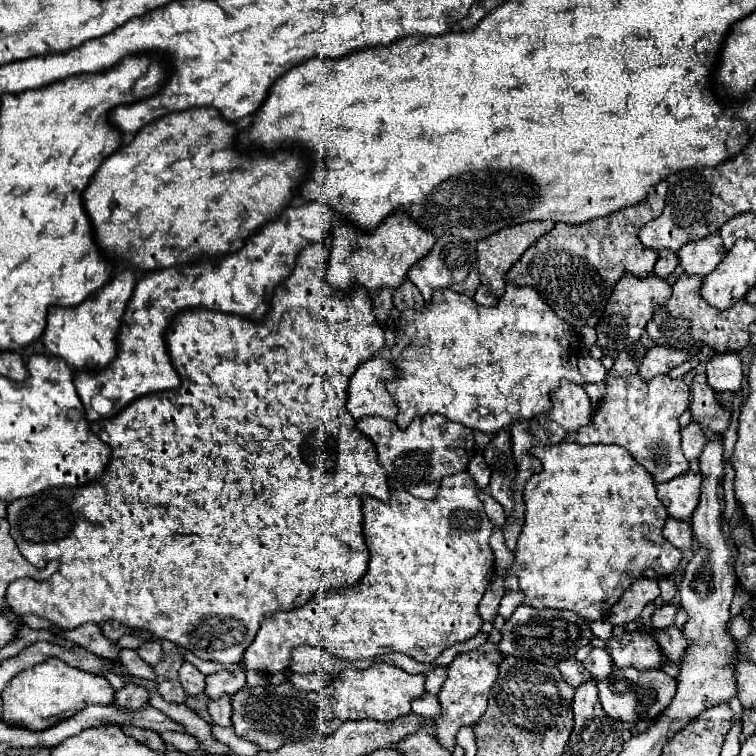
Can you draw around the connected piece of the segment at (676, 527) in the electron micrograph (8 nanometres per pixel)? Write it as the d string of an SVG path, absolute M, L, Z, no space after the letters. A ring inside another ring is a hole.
M668 517L662 533L680 551L690 551L690 547L692 547L692 527L690 527L688 521L678 521L678 519Z

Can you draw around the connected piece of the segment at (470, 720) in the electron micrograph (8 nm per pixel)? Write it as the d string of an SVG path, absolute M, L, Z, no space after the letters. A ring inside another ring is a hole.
M489 641L477 649L466 653L460 653L454 657L454 661L448 665L448 677L438 693L438 703L440 703L440 715L434 717L434 727L436 727L436 739L442 743L444 749L450 753L454 751L456 745L456 733L464 725L474 725L480 715L486 711L486 701L490 693L490 685L498 677L498 657L497 645Z

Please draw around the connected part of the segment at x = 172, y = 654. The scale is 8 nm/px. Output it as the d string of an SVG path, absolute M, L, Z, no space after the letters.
M172 649L172 651L162 651L160 661L153 666L157 676L158 693L168 703L184 703L186 701L186 693L178 679L178 669L182 663L184 663L182 653L178 649Z

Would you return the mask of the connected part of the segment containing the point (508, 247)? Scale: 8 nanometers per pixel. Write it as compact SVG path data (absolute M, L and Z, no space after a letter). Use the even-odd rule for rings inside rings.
M532 221L532 223L520 223L514 227L506 227L482 241L478 241L476 253L478 253L478 271L480 271L480 281L486 287L492 287L496 297L502 297L504 293L504 283L506 283L506 273L508 269L522 257L522 253L536 243L542 235L546 235L554 227L554 221Z

